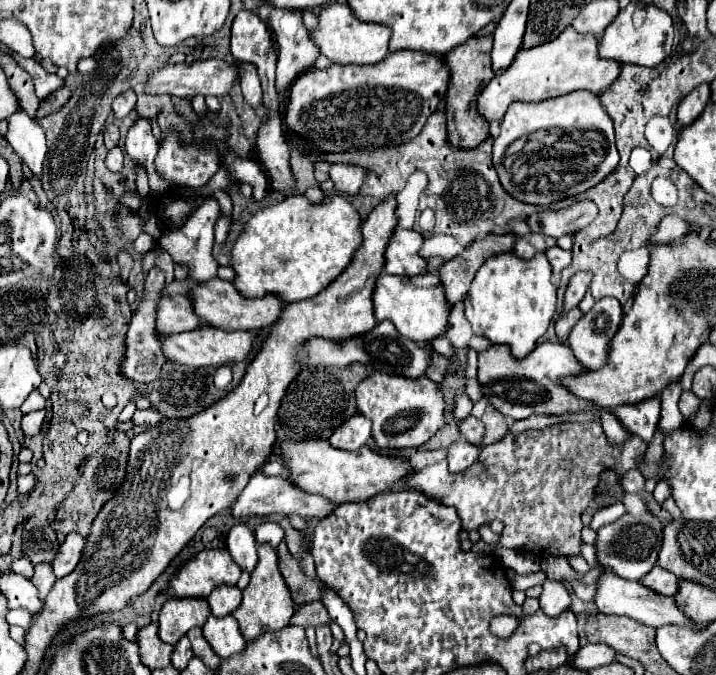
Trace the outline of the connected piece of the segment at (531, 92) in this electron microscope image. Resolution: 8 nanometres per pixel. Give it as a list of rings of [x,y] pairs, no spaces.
[[[567,27],[557,39],[549,43],[533,49],[521,49],[515,57],[515,63],[511,63],[511,67],[507,67],[501,77],[495,75],[477,99],[479,111],[487,121],[501,121],[513,101],[541,101],[577,89],[599,93],[615,83],[621,69],[621,63],[599,57],[599,39],[595,35],[581,35],[573,27]]]

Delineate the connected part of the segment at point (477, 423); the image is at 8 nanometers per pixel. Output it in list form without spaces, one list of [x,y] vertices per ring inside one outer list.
[[[469,415],[465,421],[459,423],[459,429],[463,433],[463,437],[471,443],[471,445],[481,445],[483,435],[485,435],[485,425],[481,419],[475,419],[473,415]]]

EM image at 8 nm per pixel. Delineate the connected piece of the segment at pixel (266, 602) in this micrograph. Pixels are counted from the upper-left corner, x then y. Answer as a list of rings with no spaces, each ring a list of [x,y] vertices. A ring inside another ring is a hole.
[[[263,543],[259,545],[257,567],[251,573],[251,581],[243,591],[243,601],[237,607],[237,611],[233,611],[233,617],[237,619],[239,631],[245,637],[245,641],[253,641],[265,631],[279,631],[285,625],[289,625],[289,619],[293,613],[295,613],[295,603],[287,591],[287,585],[283,583],[283,577],[277,565],[277,551],[269,543]]]

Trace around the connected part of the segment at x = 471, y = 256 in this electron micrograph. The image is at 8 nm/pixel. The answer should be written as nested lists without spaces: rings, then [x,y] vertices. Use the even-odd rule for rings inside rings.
[[[489,233],[483,239],[473,241],[461,255],[447,261],[439,269],[439,277],[445,287],[449,303],[453,305],[467,295],[475,273],[479,271],[479,267],[485,263],[487,257],[503,253],[503,251],[513,251],[515,239],[517,237],[513,233],[501,233],[501,235]]]

